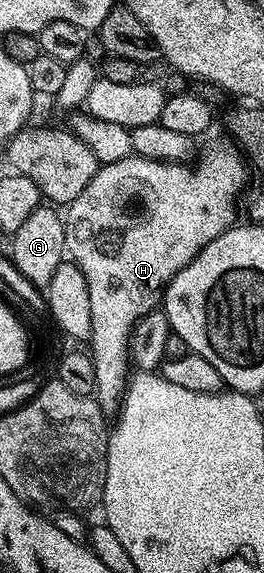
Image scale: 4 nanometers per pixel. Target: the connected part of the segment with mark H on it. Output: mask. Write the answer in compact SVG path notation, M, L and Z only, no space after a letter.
M213 148L210 152L203 153L201 161L194 168L189 168L188 163L169 164L166 160L148 160L136 154L123 158L119 162L100 165L95 178L91 178L91 182L87 182L83 194L79 194L79 198L75 198L67 205L67 211L63 216L65 251L68 259L77 264L79 270L83 270L83 278L87 278L87 294L91 298L91 334L87 344L95 362L95 382L97 383L95 399L102 409L116 409L124 395L125 385L131 376L129 340L133 337L133 327L147 313L154 311L162 303L163 293L166 286L171 282L171 278L175 278L175 274L179 274L179 270L183 270L183 266L190 264L201 253L203 246L207 246L215 238L219 238L219 234L223 234L227 229L234 227L233 211L237 208L237 195L245 188L245 164L241 161L240 154L236 152L238 149L233 148Z

